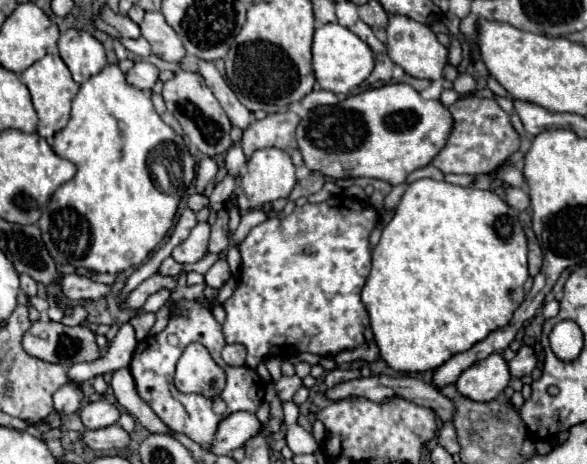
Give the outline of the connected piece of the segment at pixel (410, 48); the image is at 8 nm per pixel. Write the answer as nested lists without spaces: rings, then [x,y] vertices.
[[[392,16],[386,32],[388,32],[386,40],[388,56],[398,66],[402,66],[406,74],[426,80],[440,80],[444,76],[444,68],[448,66],[448,48],[438,42],[436,34],[426,24],[420,24],[408,16]]]

